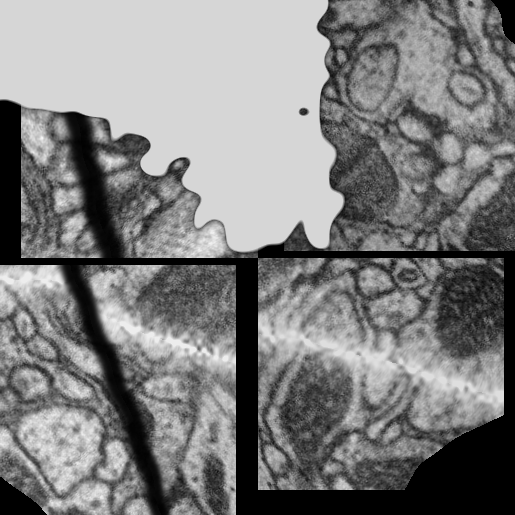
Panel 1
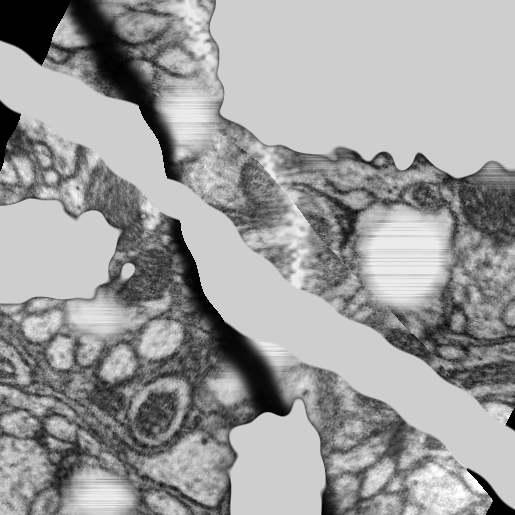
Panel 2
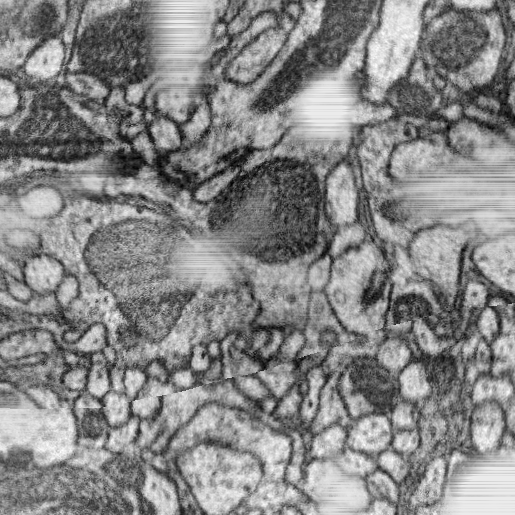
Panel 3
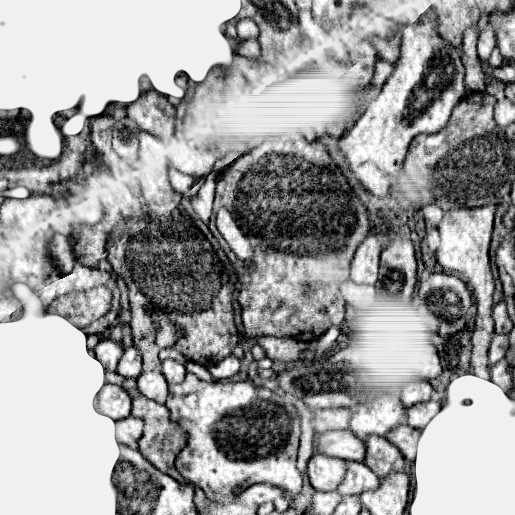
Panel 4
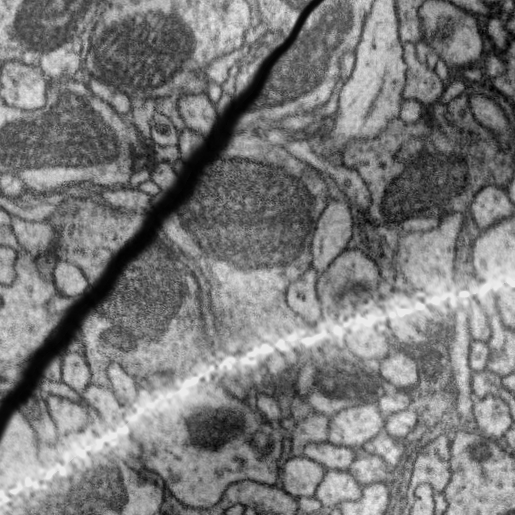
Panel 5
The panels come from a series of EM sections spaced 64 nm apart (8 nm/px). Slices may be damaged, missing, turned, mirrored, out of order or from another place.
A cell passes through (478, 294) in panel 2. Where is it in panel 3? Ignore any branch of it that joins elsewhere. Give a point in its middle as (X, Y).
(147, 20)

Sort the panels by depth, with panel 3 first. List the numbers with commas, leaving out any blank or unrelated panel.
3, 5, 1, 4, 2

